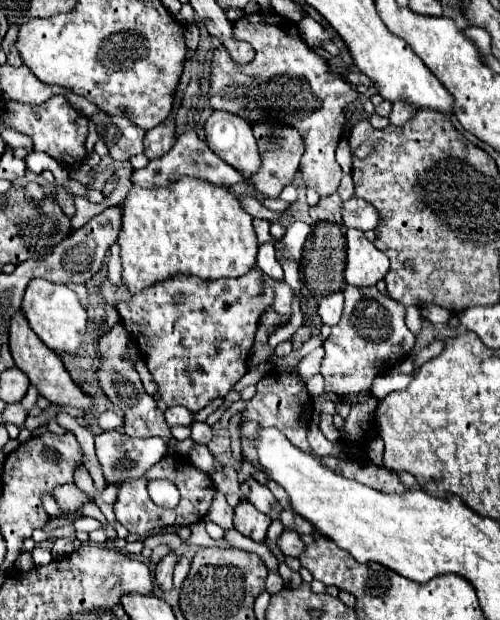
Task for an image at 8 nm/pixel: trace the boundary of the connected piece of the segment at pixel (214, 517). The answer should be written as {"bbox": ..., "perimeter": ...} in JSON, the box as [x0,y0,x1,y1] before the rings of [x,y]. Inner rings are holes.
{"bbox":[204,489,234,529],"perimeter":[[[216,489],[212,505],[210,505],[208,513],[204,515],[204,521],[212,521],[212,523],[220,525],[222,529],[232,529],[232,517],[234,517],[234,509],[226,503],[224,493],[220,493]]]}

